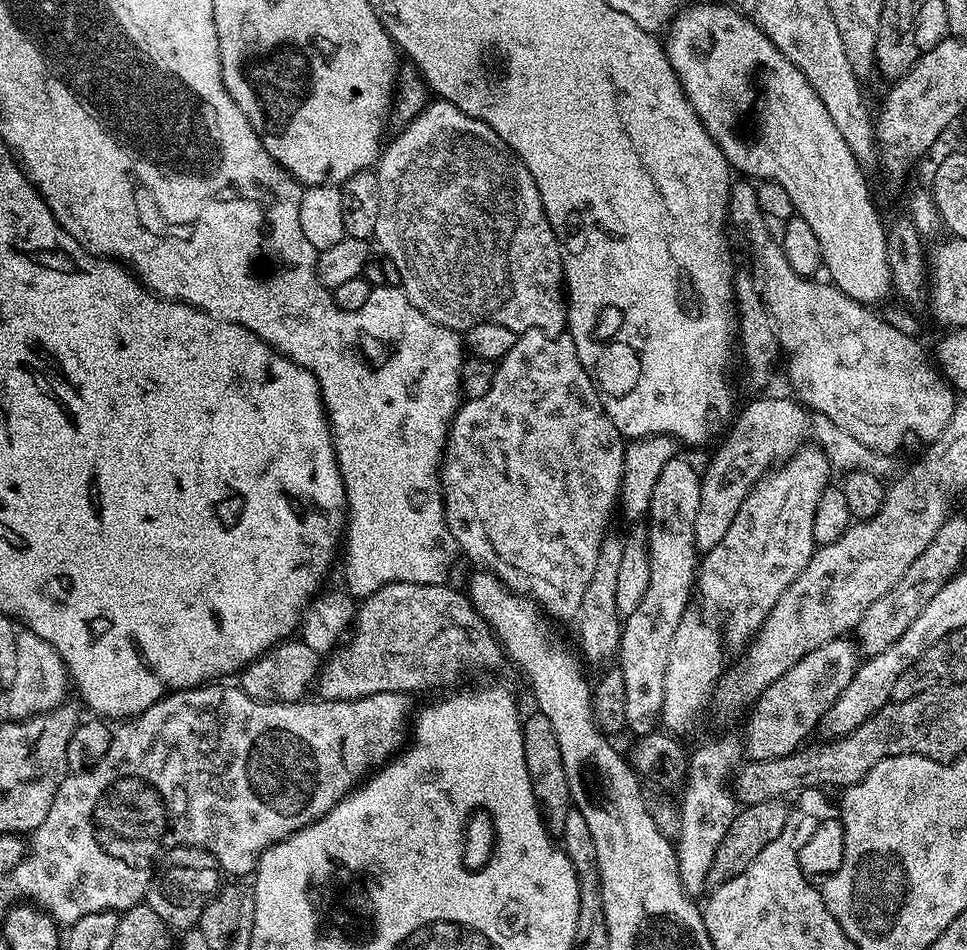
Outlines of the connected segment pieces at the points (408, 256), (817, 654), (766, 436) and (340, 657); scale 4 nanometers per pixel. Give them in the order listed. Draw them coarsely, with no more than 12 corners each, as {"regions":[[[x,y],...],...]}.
{"regions":[[[439,98],[383,145],[374,240],[461,334],[561,335],[538,186]],[[857,645],[810,650],[742,731],[751,761],[797,751],[850,686]],[[784,396],[735,413],[702,472],[694,538],[718,546],[748,492],[807,441]],[[448,582],[363,597],[319,699],[424,692],[505,663]]]}

